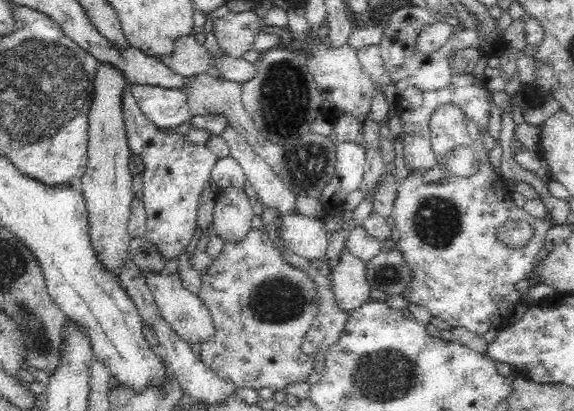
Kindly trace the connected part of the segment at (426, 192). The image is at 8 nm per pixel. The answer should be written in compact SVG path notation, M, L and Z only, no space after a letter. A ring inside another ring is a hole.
M486 157L486 166L481 166L480 164L480 170L468 179L460 178L452 174L440 162L437 162L436 165L426 171L411 171L409 175L406 176L406 179L397 185L397 195L391 212L391 216L395 220L395 226L400 233L400 240L397 242L398 249L402 251L402 255L404 255L404 259L406 259L410 271L412 271L412 282L410 282L408 290L402 294L404 299L408 303L413 302L414 304L424 306L424 308L430 310L432 316L437 316L442 320L448 321L451 328L464 327L478 336L482 336L487 330L490 330L490 327L498 328L510 321L514 313L514 306L521 302L520 296L524 293L523 290L518 291L516 289L516 283L526 278L528 272L533 269L532 264L534 264L534 260L536 260L536 256L538 256L538 251L543 247L543 240L547 232L550 232L550 228L552 227L550 218L535 219L530 216L523 207L516 206L516 204L512 202L512 192L508 189L506 180L500 175L500 172L496 171L497 169L490 165L488 157ZM508 220L528 221L530 228L534 229L534 236L530 236L530 240L521 247L510 248L510 245L502 243L497 236L498 226L500 226L500 224L506 224Z

